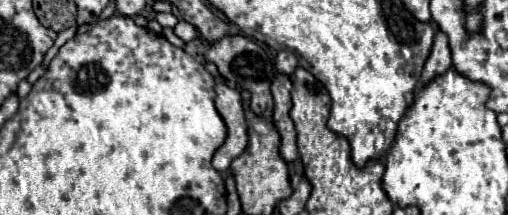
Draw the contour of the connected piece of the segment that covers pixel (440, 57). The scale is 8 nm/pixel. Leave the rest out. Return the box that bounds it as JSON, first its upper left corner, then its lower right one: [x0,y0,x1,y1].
[422,30,452,82]

